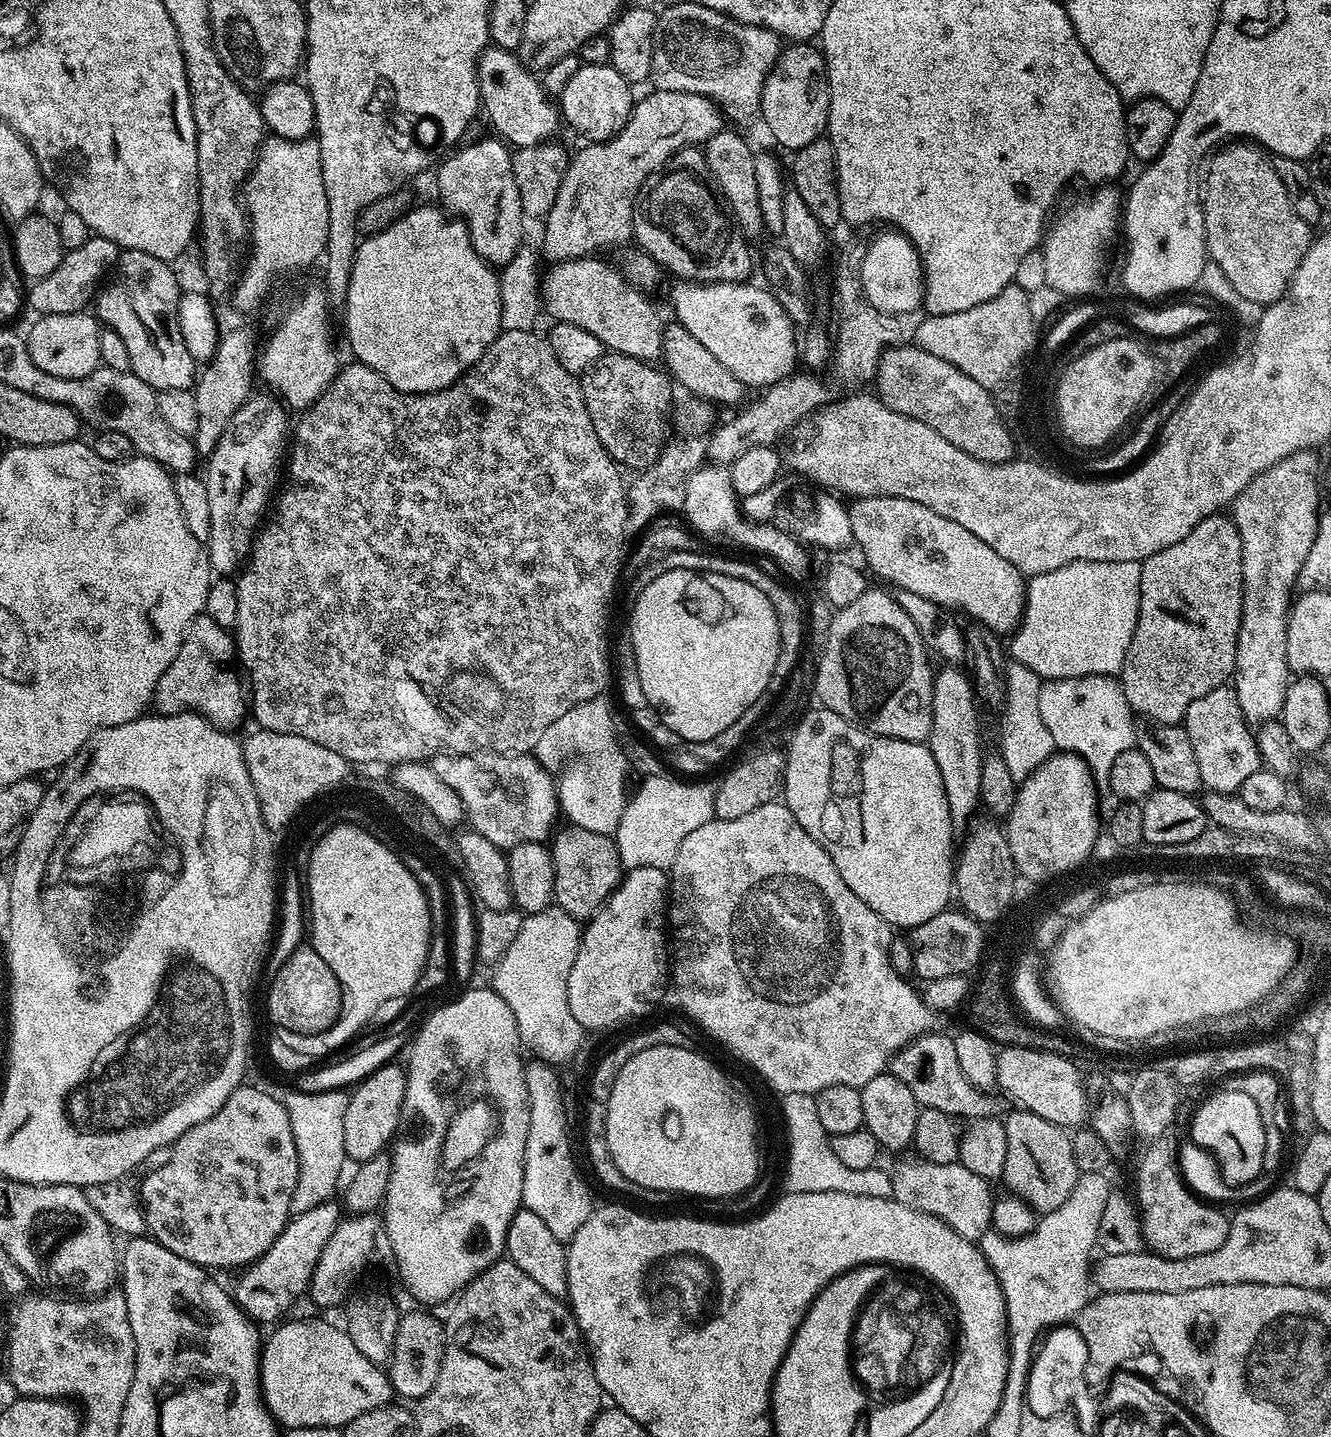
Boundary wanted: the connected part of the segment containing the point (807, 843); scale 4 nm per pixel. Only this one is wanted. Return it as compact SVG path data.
M783 802L758 806L758 810L750 810L750 814L746 814L742 818L730 818L729 820L714 818L710 822L706 822L706 826L698 826L698 830L686 834L686 838L682 838L682 842L678 846L678 854L674 858L670 869L670 899L667 902L666 932L670 937L670 984L672 988L673 986L676 987L676 1000L684 1007L685 1014L690 1019L697 1020L718 1043L725 1044L738 1059L745 1060L777 1094L785 1092L815 1094L826 1086L834 1086L835 1084L838 1086L854 1086L859 1089L864 1088L866 1082L870 1082L870 1078L881 1075L889 1067L895 1052L907 1046L912 1040L918 1039L924 1033L931 1033L937 1027L935 1026L936 1020L938 1020L937 1013L931 1012L924 1004L923 995L917 989L915 992L908 985L909 981L897 974L890 966L888 948L894 939L893 929L881 916L874 914L874 910L870 910L870 906L866 906L866 902L862 902L862 898L858 898L858 894L854 894L854 890L850 890L850 886L846 886L846 882L842 882L842 874L838 874L830 854L826 854L826 850L822 850L822 846L818 846L818 842L814 842L814 838L810 838L810 834L806 834L806 830L802 830L802 826L798 826L798 818L794 818L794 814L790 814L788 805Z

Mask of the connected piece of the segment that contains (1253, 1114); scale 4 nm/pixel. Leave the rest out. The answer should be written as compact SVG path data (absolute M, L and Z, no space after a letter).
M1236 1088L1216 1092L1192 1116L1192 1135L1190 1140L1204 1148L1213 1156L1220 1170L1221 1178L1231 1186L1241 1186L1257 1179L1264 1172L1262 1158L1266 1150L1266 1130L1262 1126L1262 1114L1258 1114L1258 1105L1246 1094Z

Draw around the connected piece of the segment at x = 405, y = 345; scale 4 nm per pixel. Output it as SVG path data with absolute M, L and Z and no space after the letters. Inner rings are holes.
M413 207L394 226L386 226L386 230L357 243L350 286L342 306L348 344L356 355L353 357L386 378L394 390L415 396L437 392L461 380L502 331L497 269L474 250L463 220L436 208Z

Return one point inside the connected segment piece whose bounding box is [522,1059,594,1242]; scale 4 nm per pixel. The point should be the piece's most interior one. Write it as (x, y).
(552, 1187)

